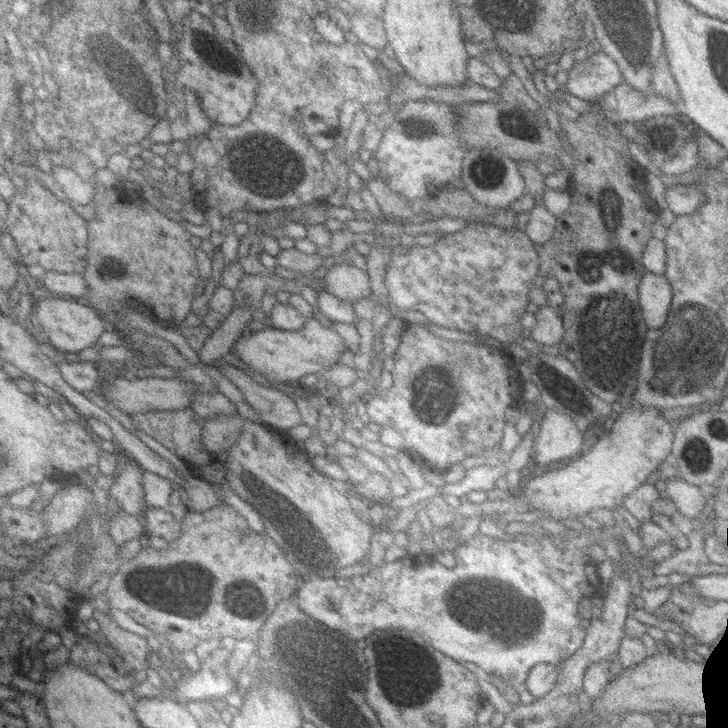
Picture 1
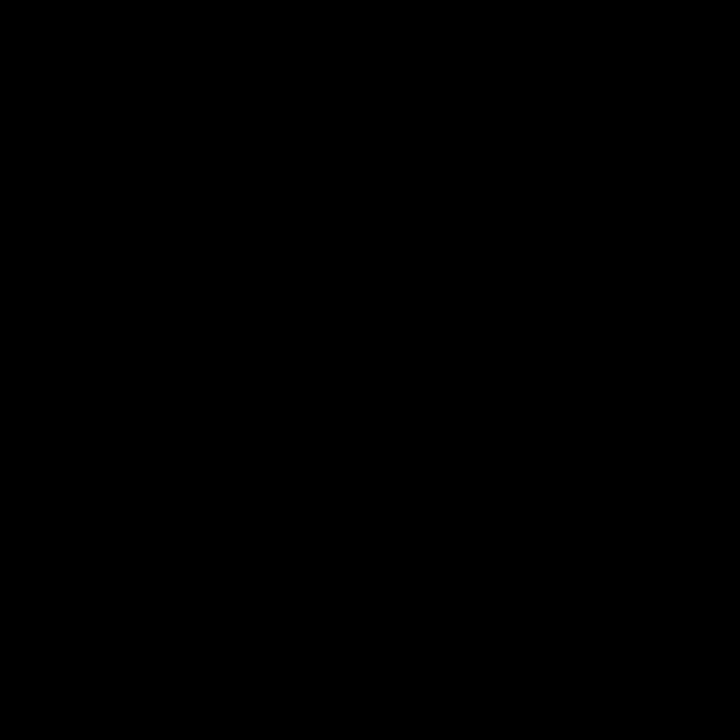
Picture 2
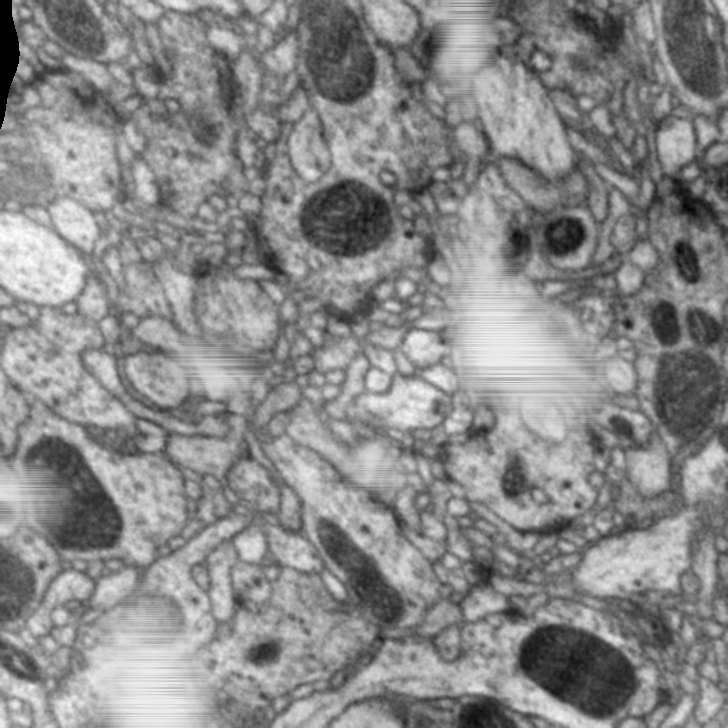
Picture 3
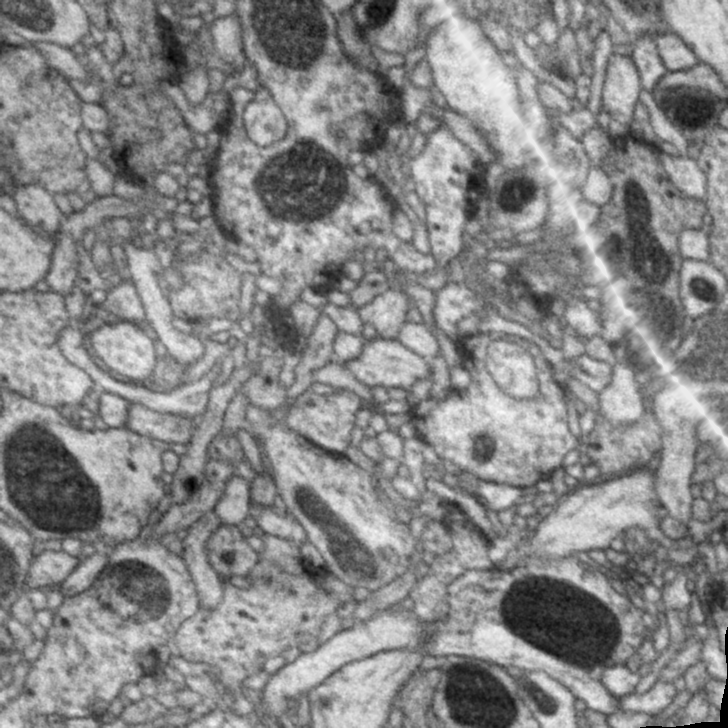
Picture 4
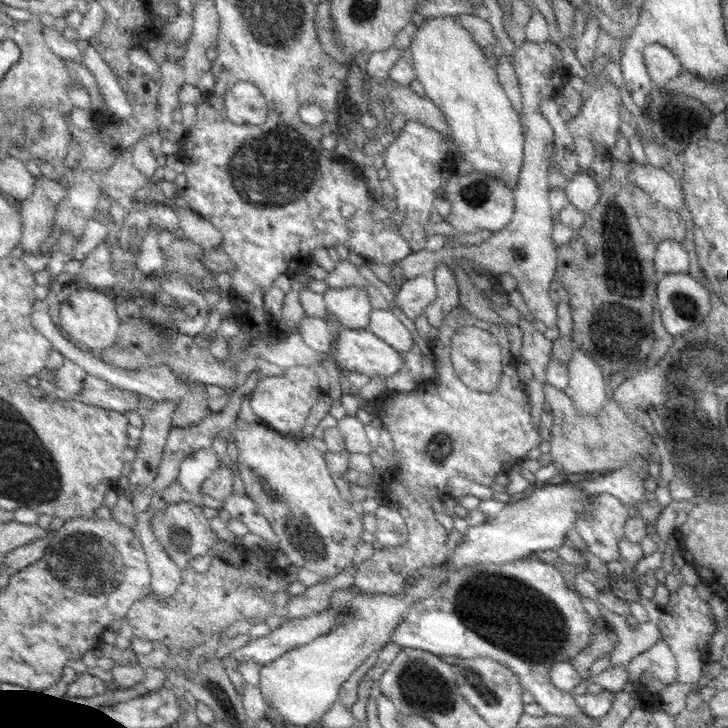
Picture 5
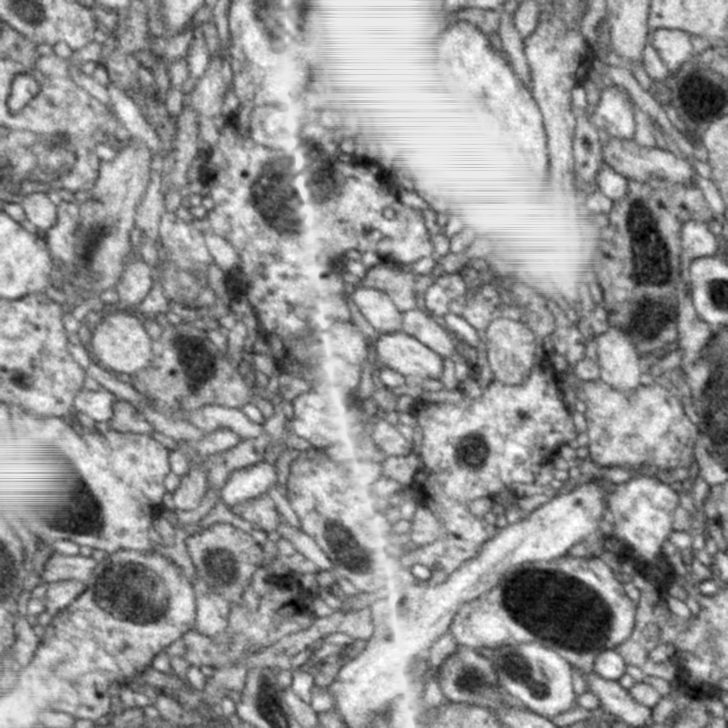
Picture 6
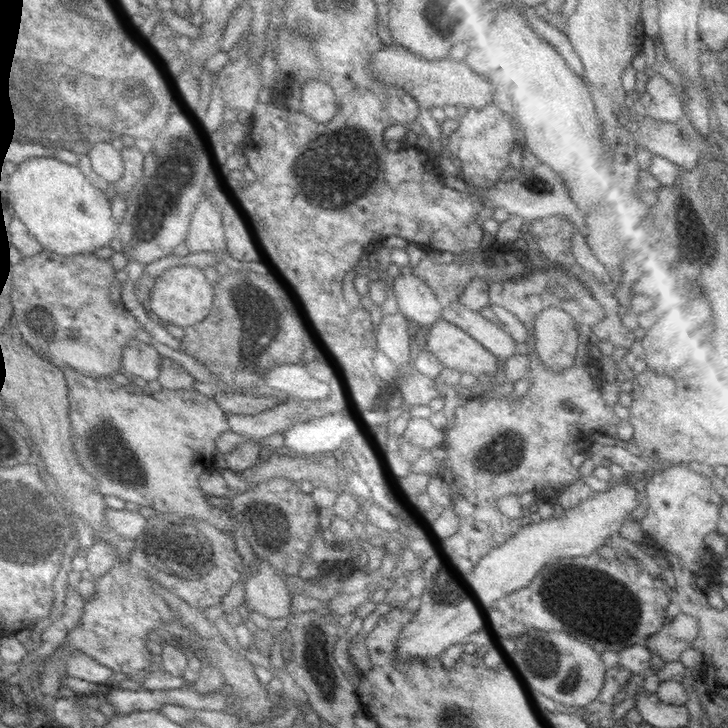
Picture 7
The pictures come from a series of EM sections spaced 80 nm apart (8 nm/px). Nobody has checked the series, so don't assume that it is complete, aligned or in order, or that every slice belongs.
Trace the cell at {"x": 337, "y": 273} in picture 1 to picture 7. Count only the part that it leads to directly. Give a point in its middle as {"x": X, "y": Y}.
{"x": 416, "y": 300}

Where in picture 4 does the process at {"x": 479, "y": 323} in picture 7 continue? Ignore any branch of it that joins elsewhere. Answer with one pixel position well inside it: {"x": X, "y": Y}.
{"x": 417, "y": 338}

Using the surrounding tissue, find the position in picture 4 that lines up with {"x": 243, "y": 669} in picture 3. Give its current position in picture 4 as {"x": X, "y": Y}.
{"x": 225, "y": 638}

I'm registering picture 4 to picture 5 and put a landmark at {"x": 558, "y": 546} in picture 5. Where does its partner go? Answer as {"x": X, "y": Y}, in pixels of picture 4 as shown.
{"x": 604, "y": 549}

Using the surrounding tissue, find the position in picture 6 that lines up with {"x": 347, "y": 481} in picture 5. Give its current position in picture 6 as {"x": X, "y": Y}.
{"x": 383, "y": 483}

